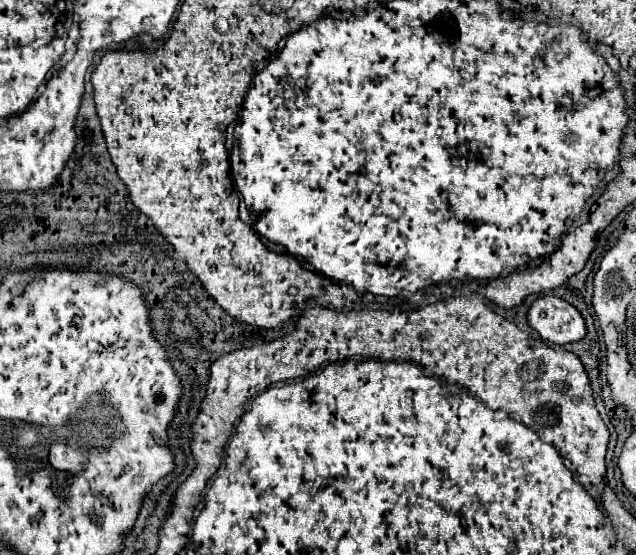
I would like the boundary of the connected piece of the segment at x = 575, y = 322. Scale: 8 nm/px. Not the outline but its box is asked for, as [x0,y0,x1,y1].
[528,296,586,344]

